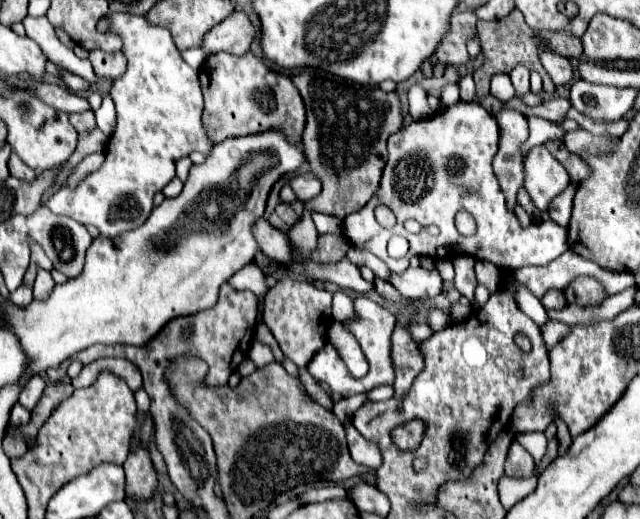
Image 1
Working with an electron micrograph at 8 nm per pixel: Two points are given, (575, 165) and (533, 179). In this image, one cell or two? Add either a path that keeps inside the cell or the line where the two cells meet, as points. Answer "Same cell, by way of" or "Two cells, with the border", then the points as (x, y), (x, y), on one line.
Two cells, with the border (545, 144), (554, 155), (554, 158), (557, 158), (566, 167), (571, 181)

